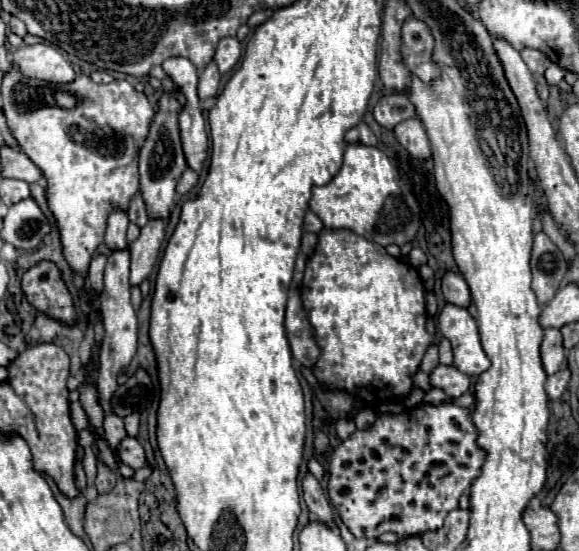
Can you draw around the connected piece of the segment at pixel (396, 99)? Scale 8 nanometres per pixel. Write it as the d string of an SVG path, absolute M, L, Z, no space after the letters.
M387 94L373 108L373 116L383 128L393 130L401 120L415 116L415 106L403 94Z

